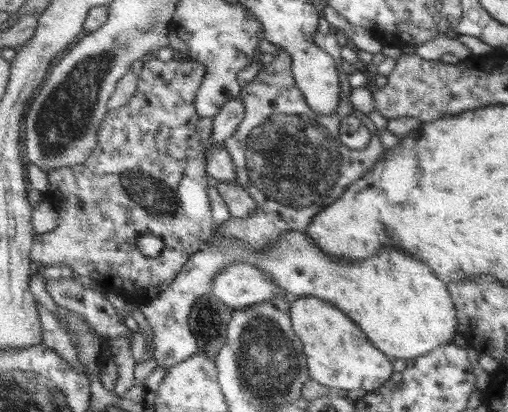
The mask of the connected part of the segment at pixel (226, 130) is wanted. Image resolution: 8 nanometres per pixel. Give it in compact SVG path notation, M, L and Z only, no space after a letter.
M240 96L229 100L221 108L221 111L213 118L215 131L211 144L206 145L206 156L207 148L210 145L217 145L218 143L224 145L225 140L228 140L228 137L236 132L240 123L244 120L245 110L245 102Z

